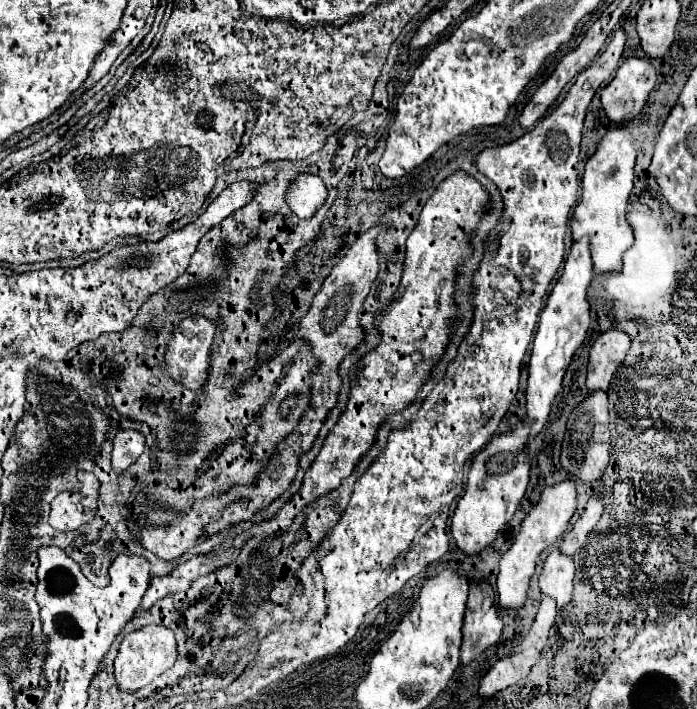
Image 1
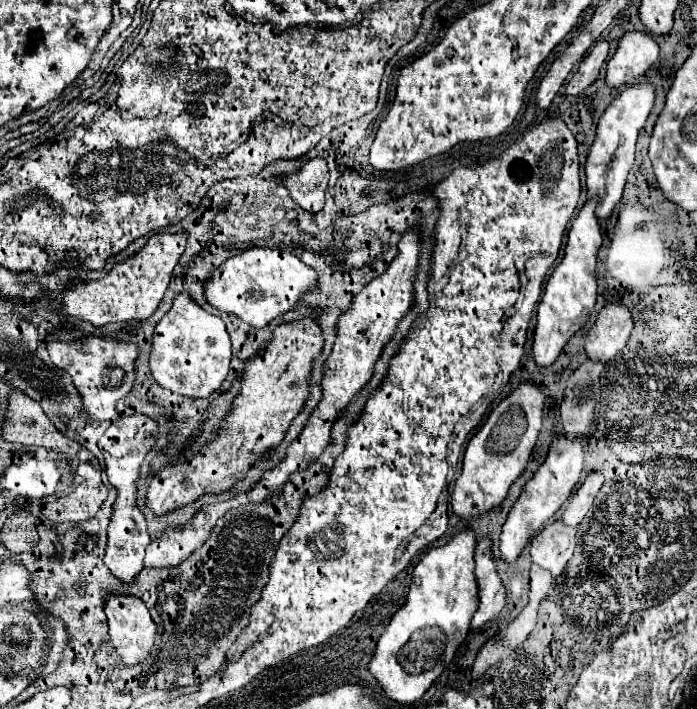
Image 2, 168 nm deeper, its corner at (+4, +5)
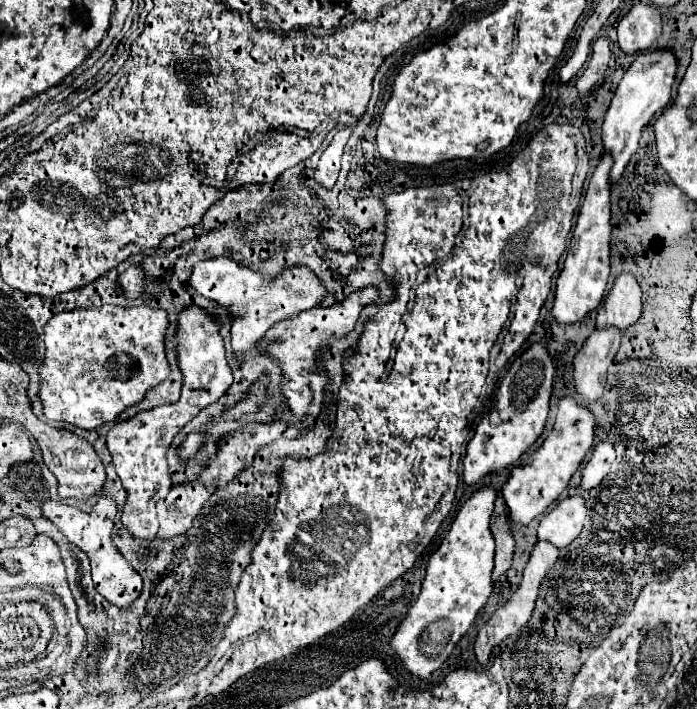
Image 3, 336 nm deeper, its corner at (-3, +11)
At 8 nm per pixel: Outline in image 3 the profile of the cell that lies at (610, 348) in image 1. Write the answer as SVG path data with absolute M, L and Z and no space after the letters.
M621 273L597 311L597 329L615 325L625 331L641 317L641 287L633 273Z

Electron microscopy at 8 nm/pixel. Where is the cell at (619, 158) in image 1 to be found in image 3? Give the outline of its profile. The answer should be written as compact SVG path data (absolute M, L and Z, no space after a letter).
M665 47L665 49L639 53L637 59L631 63L631 67L625 71L623 79L619 81L603 123L603 145L605 151L609 151L613 157L611 183L619 181L619 177L623 175L625 165L629 163L631 155L637 151L641 131L649 123L653 113L667 107L667 103L671 101L675 71L677 71L677 57L671 47Z

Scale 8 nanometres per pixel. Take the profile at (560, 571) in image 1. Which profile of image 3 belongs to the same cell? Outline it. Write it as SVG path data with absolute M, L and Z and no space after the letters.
M569 495L559 501L539 523L537 537L551 541L559 549L569 545L583 529L587 515L585 499L581 495Z

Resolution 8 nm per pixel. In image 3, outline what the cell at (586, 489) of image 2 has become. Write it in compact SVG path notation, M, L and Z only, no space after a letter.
M601 441L595 445L591 459L585 463L583 469L583 479L581 479L581 487L583 489L593 489L597 487L609 473L611 463L615 461L615 451L611 449L609 441Z

